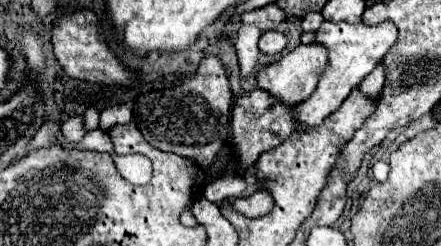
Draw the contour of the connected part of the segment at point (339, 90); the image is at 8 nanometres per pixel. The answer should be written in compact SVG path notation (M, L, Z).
M324 20L316 32L316 42L324 44L330 52L328 66L318 80L316 92L296 106L296 112L294 112L296 122L306 126L318 126L328 114L338 110L346 100L346 96L350 94L350 90L356 88L364 80L364 76L370 74L372 68L382 60L382 56L394 46L396 38L398 38L398 28L392 20L384 20L376 26L368 26L364 22L348 24L348 22Z

